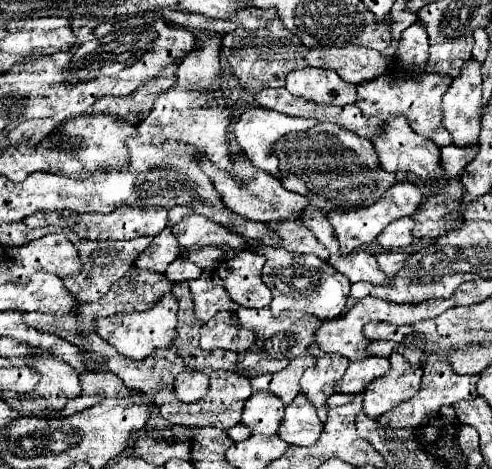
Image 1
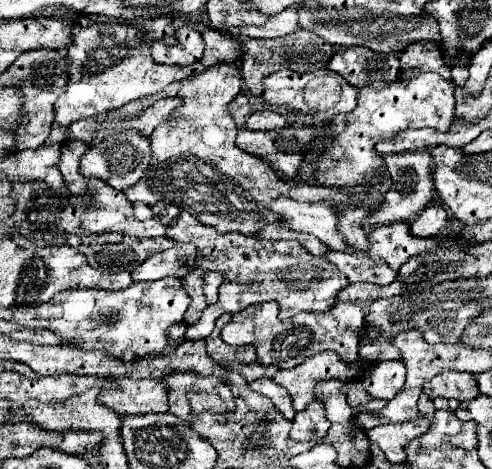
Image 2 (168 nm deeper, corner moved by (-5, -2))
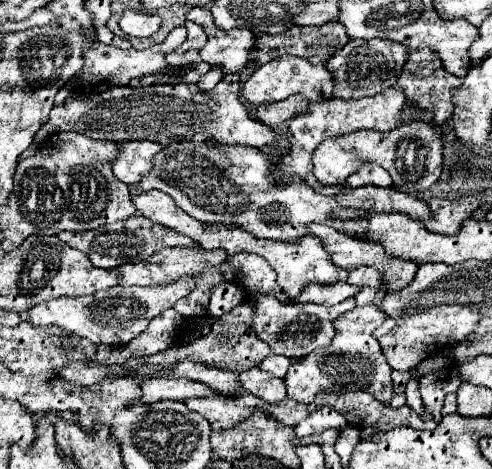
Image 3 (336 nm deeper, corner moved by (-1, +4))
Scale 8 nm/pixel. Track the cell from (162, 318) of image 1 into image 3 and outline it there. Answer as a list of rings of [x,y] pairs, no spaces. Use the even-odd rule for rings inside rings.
[[[182,276],[180,280],[164,286],[116,286],[110,290],[96,292],[92,296],[76,296],[76,298],[56,298],[44,304],[38,304],[28,312],[28,322],[32,326],[58,326],[76,336],[88,338],[94,344],[108,346],[124,346],[144,332],[148,322],[158,316],[162,310],[172,308],[180,298],[188,296],[194,288],[192,276]]]

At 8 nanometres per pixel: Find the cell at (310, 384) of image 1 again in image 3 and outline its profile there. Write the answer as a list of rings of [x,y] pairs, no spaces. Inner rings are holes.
[[[268,294],[268,296],[256,296],[252,298],[254,304],[254,316],[252,316],[252,330],[256,332],[256,336],[260,340],[264,340],[272,352],[276,354],[284,354],[284,356],[292,356],[292,358],[304,358],[310,352],[324,348],[332,342],[332,338],[336,336],[334,330],[334,320],[352,310],[354,298],[348,298],[340,304],[334,306],[318,306],[318,304],[282,304],[278,302],[276,296]],[[262,302],[262,304],[260,304]],[[290,330],[290,334],[288,334]]]

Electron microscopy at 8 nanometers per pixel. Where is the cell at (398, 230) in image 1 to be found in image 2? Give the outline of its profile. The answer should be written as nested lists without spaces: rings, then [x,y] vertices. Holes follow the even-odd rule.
[[[428,206],[422,214],[418,214],[418,218],[412,224],[412,234],[416,234],[418,238],[428,238],[428,236],[436,236],[438,232],[442,232],[448,224],[448,214],[442,206]]]

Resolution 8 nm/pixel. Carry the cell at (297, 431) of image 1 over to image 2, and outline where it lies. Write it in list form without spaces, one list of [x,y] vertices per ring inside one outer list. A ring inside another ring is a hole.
[[[314,400],[308,410],[296,412],[296,418],[292,422],[292,432],[290,438],[292,440],[322,440],[324,434],[328,432],[330,422],[326,418],[324,406],[320,404],[320,400]]]

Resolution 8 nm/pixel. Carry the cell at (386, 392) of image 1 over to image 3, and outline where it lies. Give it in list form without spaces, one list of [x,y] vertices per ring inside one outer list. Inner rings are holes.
[[[416,368],[410,370],[410,372],[412,372],[412,378],[406,386],[406,406],[410,406],[422,420],[432,420],[432,414],[426,412],[422,398],[420,398],[420,392],[418,392],[418,376],[416,376],[418,372],[416,372]]]

